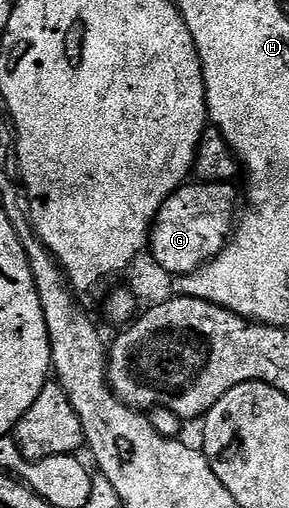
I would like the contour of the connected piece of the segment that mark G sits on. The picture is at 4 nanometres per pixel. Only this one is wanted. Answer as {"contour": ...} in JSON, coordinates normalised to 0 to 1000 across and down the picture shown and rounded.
{"contour":[[[647,358],[640,364],[599,376],[567,396],[554,419],[533,429],[533,445],[519,457],[519,482],[512,502],[557,528],[574,530],[599,545],[661,541],[668,533],[730,518],[754,500],[782,488],[796,476],[817,445],[817,425],[827,421],[824,392],[830,400],[830,376],[810,360],[689,360]]]}

